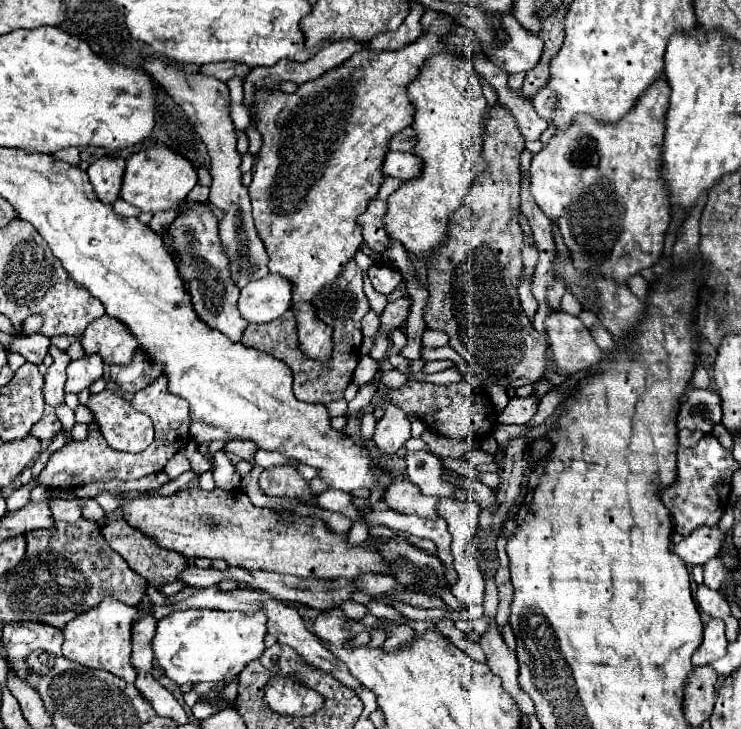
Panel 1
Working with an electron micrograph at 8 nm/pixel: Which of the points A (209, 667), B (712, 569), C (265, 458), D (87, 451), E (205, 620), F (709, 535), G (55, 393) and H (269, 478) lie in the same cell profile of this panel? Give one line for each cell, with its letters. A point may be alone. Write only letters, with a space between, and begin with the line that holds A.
A E
B
C
D
F
G
H

